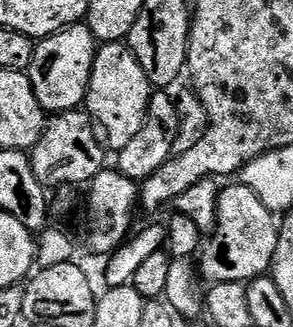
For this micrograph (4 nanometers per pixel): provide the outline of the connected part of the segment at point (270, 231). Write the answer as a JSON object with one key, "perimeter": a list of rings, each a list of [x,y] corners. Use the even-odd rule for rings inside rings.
{"perimeter":[[[236,181],[233,187],[227,188],[225,186],[218,197],[216,230],[211,232],[206,246],[199,256],[199,274],[202,276],[203,282],[208,285],[213,283],[243,283],[247,285],[252,280],[267,276],[271,272],[272,262],[274,261],[274,249],[277,245],[277,216],[270,209],[266,209],[266,206],[262,205],[262,201],[248,187],[245,187],[240,181]]]}

